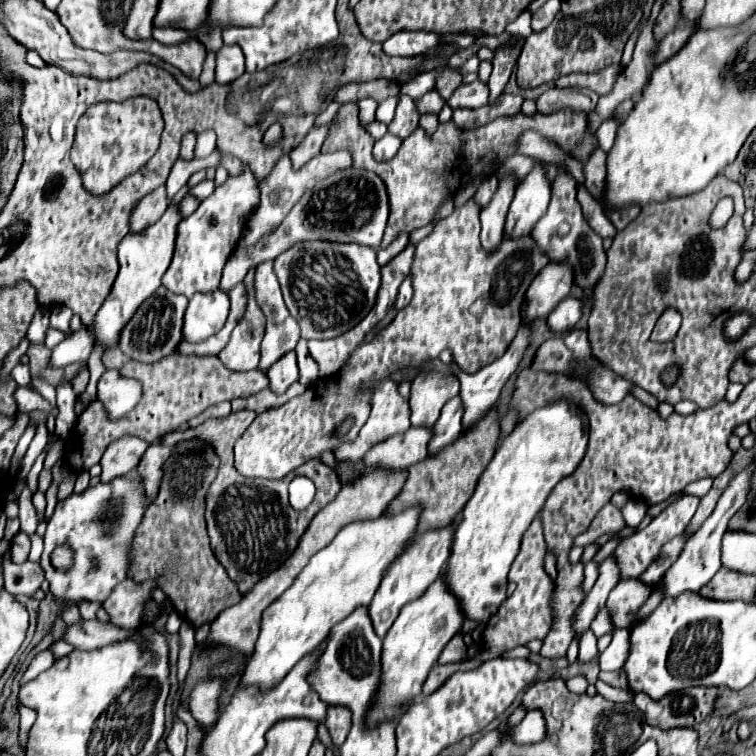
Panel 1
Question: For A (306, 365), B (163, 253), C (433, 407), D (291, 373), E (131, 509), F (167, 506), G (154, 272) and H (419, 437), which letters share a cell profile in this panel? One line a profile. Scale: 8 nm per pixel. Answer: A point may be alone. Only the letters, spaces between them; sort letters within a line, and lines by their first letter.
A
B G
C
D
E
F
H

